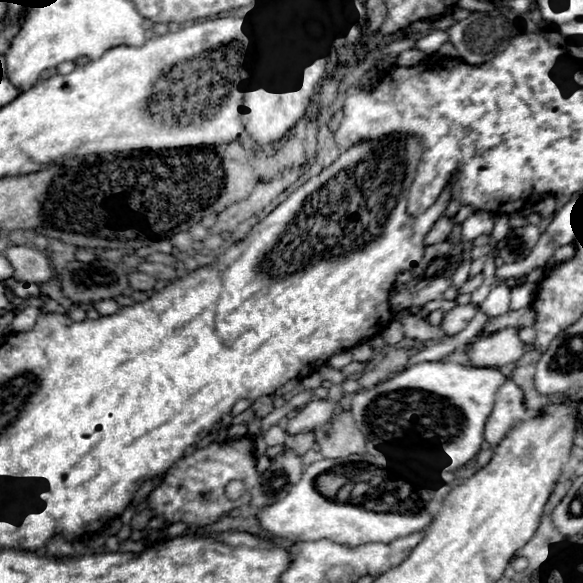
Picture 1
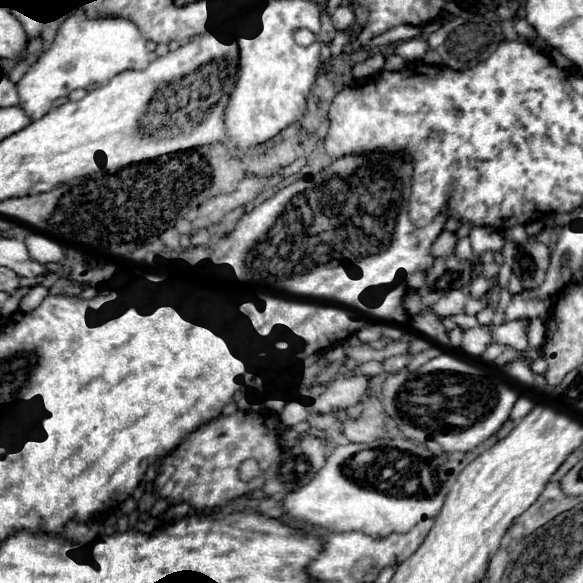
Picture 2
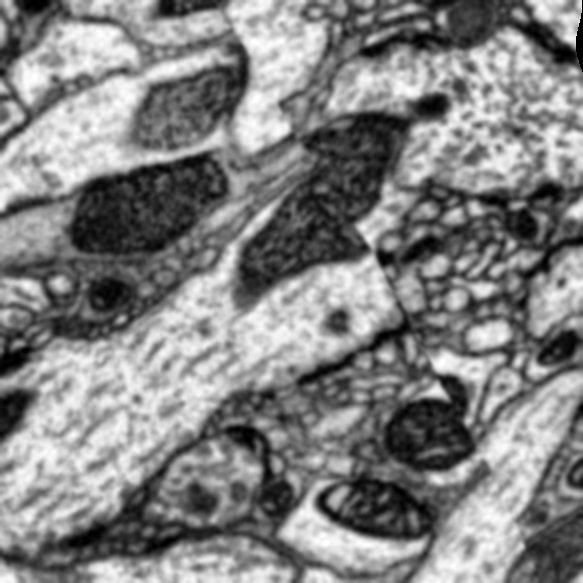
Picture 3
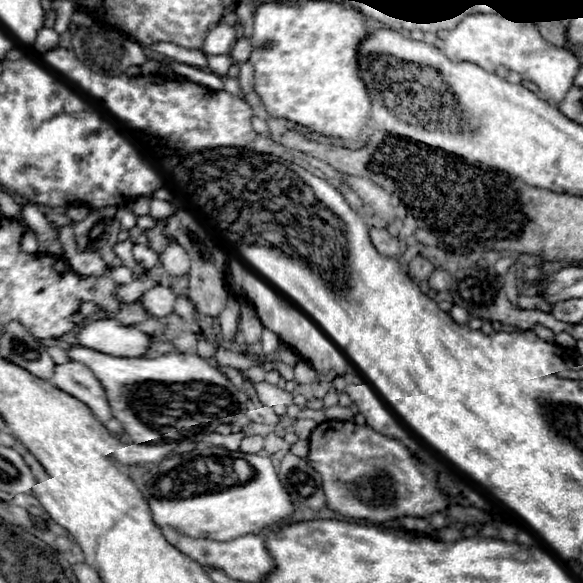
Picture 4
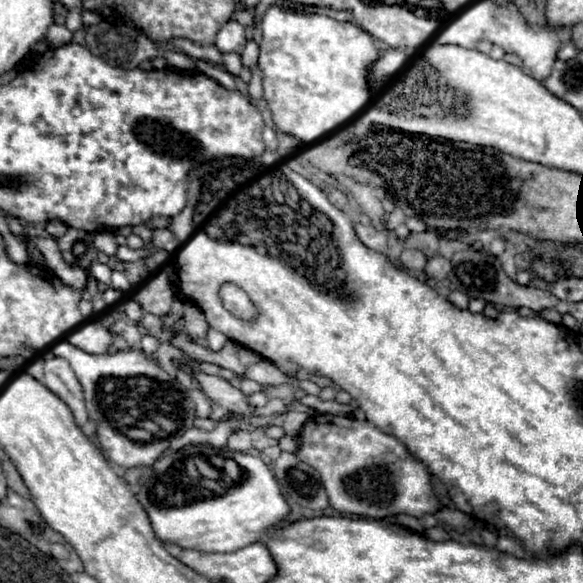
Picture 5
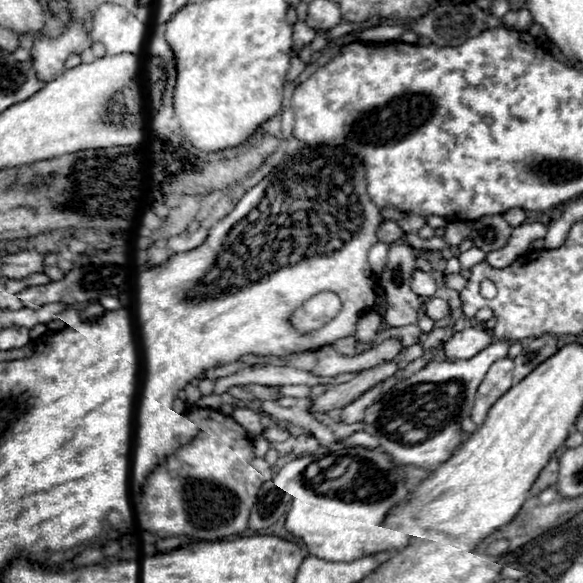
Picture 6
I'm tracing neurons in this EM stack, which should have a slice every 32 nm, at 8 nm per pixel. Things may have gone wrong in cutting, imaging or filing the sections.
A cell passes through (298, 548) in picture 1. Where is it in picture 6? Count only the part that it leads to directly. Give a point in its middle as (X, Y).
(315, 578)

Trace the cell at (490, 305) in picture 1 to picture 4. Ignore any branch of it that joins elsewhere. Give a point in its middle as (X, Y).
(129, 292)

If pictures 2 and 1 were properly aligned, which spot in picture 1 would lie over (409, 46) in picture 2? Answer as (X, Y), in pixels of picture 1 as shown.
(426, 41)

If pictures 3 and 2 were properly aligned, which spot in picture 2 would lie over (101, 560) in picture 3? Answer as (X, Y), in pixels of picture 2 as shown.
(118, 539)

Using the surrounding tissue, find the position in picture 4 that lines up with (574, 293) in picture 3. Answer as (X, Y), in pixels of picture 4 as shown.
(22, 300)

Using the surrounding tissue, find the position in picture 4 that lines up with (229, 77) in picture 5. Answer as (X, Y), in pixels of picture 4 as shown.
(217, 79)

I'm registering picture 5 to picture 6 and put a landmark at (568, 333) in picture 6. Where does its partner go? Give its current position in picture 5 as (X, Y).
(7, 354)

